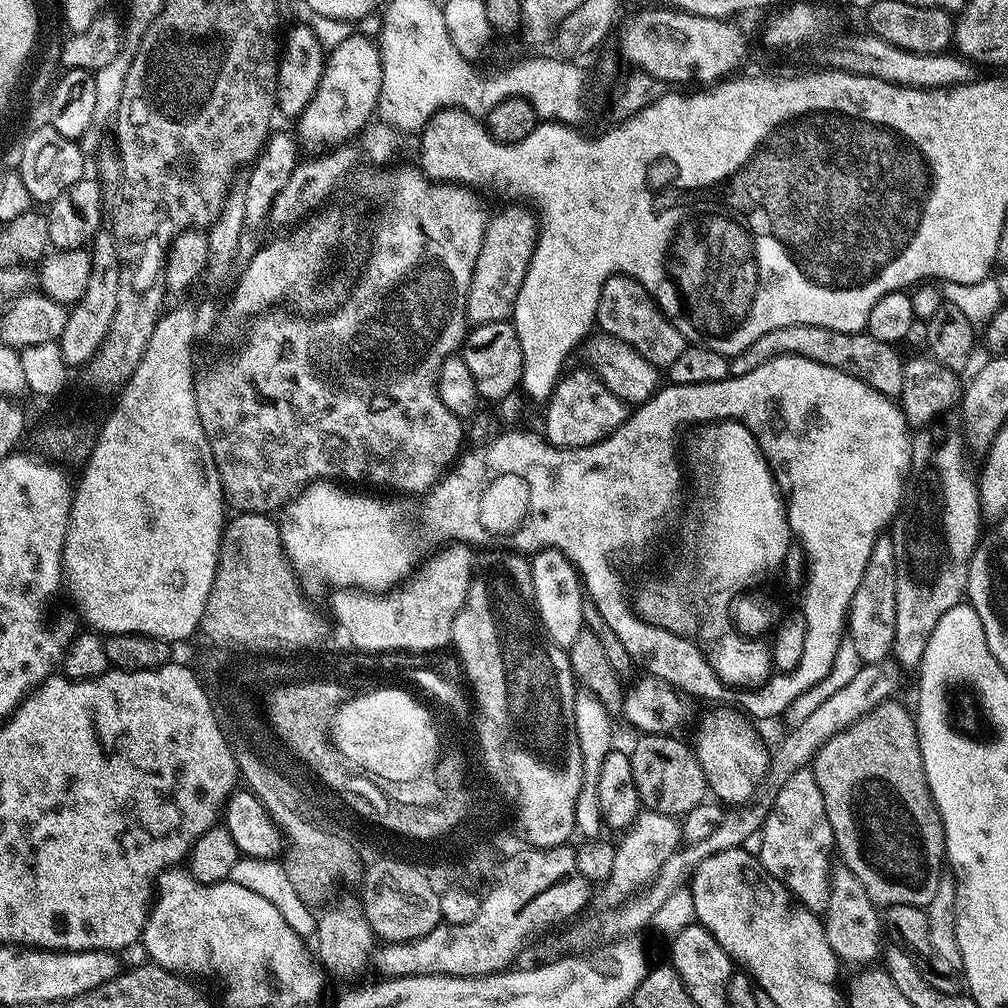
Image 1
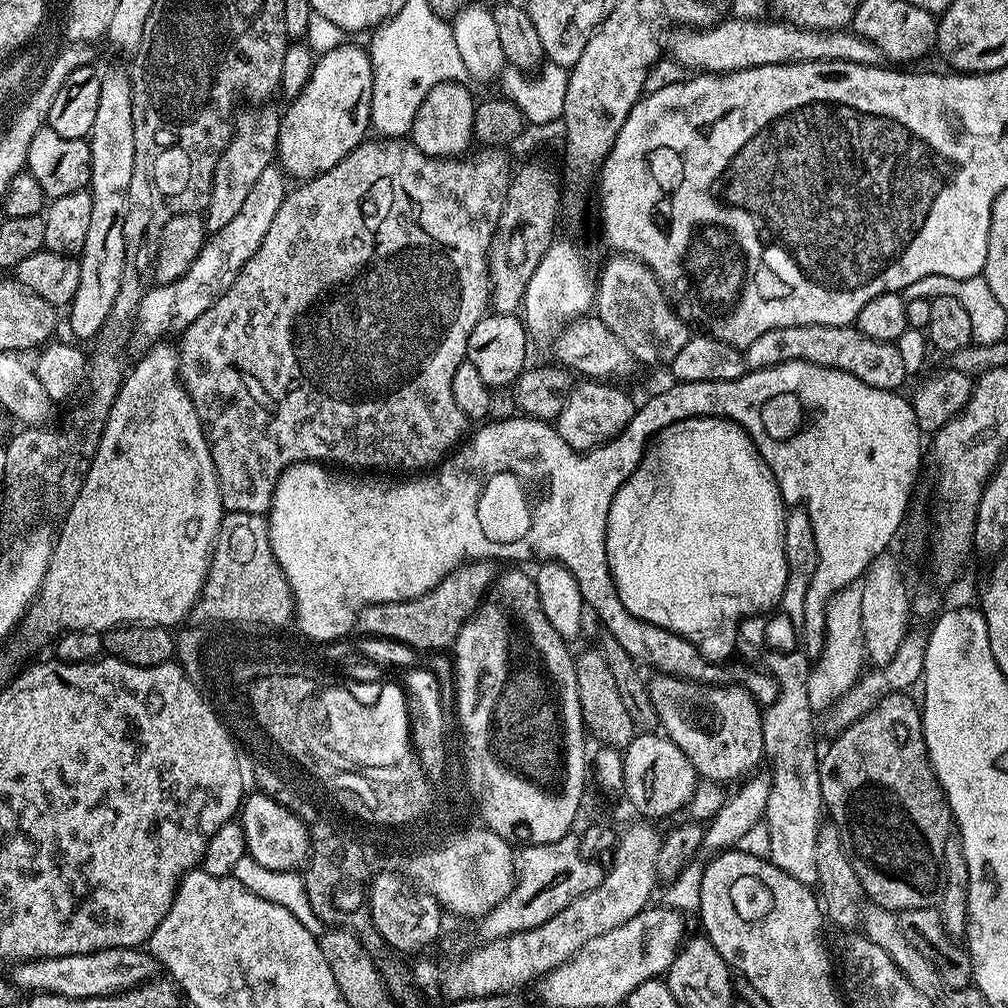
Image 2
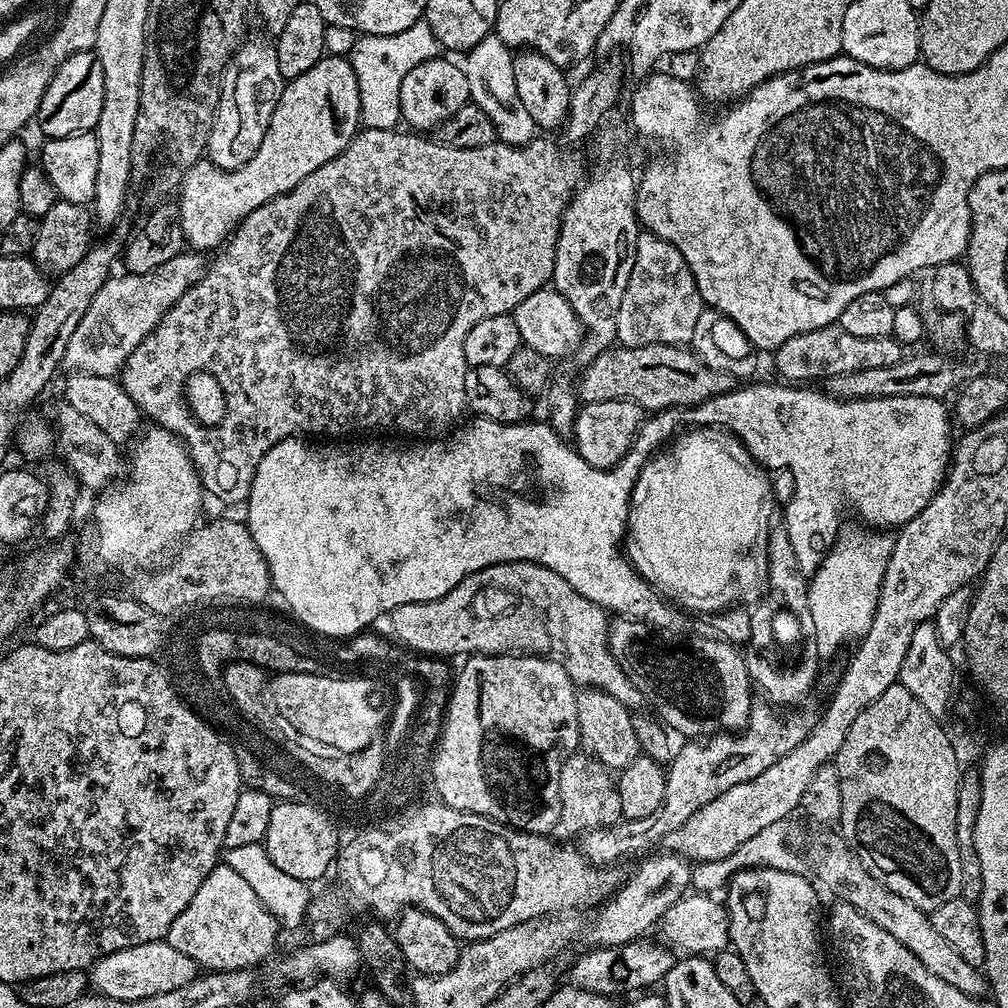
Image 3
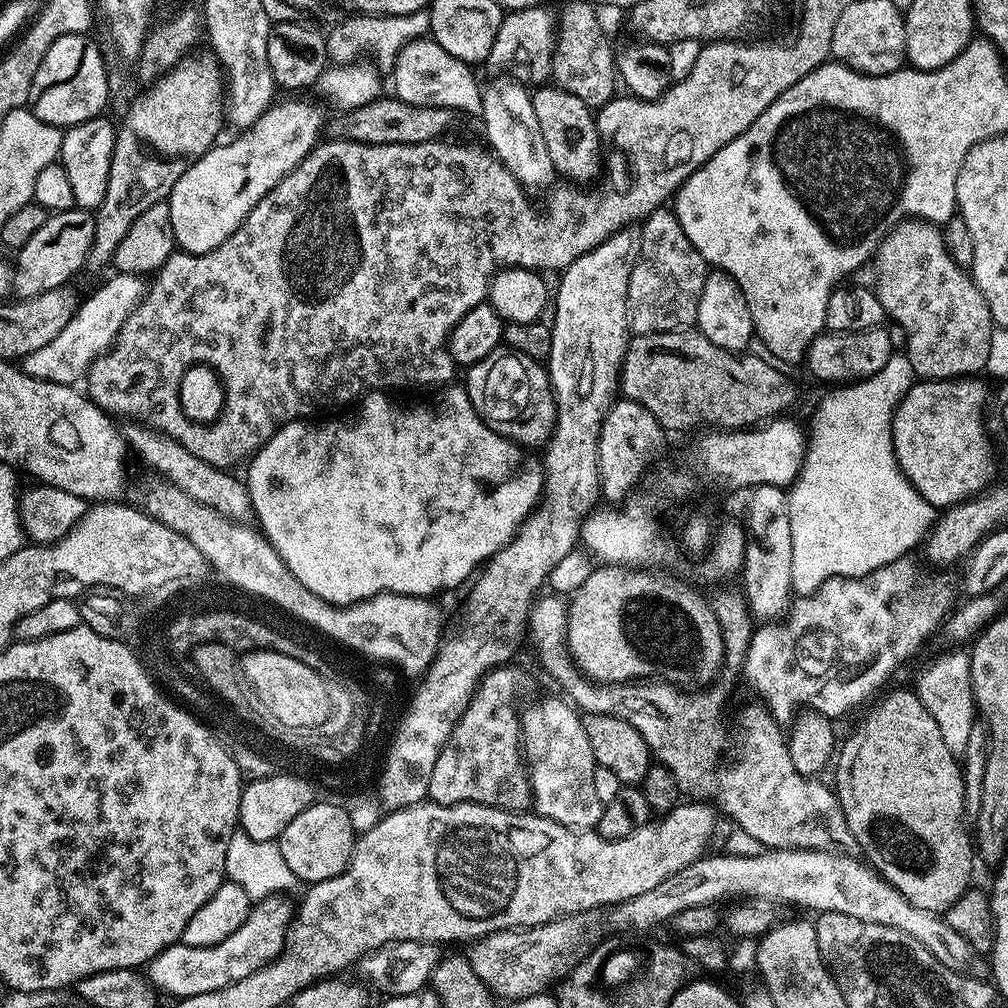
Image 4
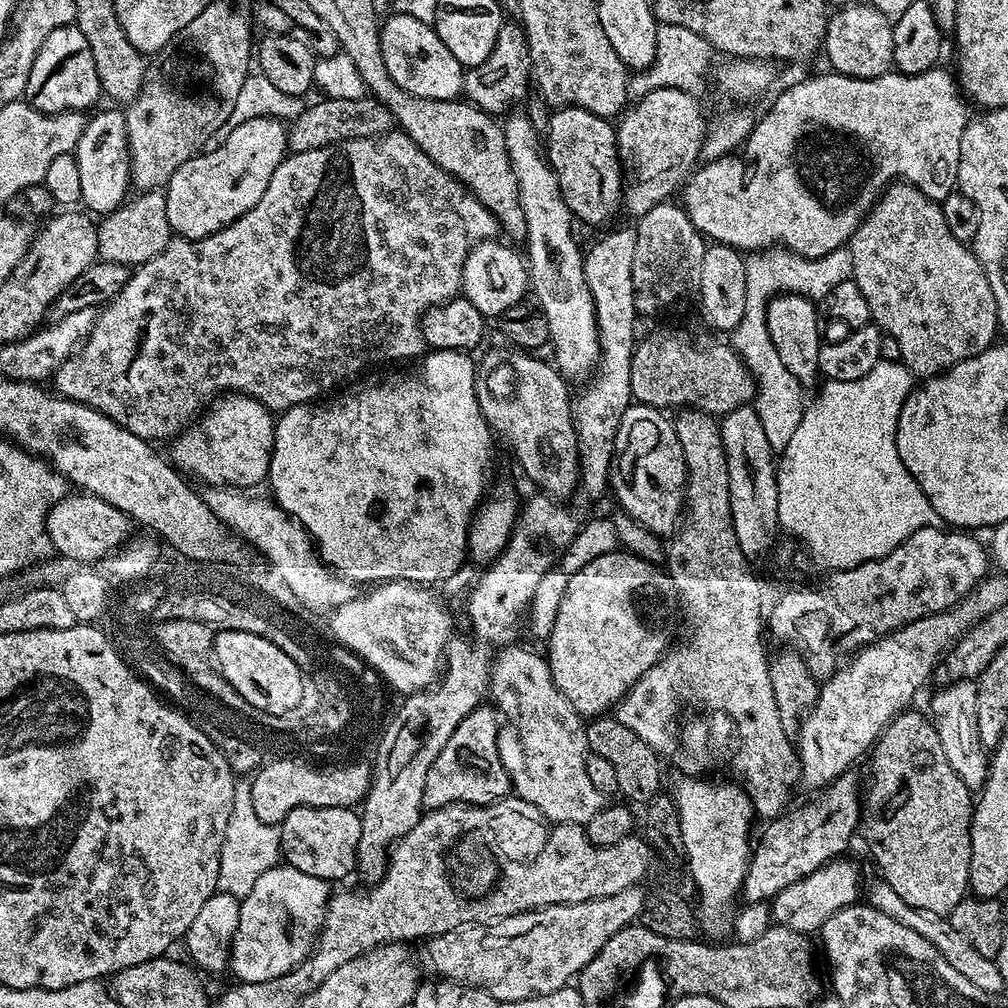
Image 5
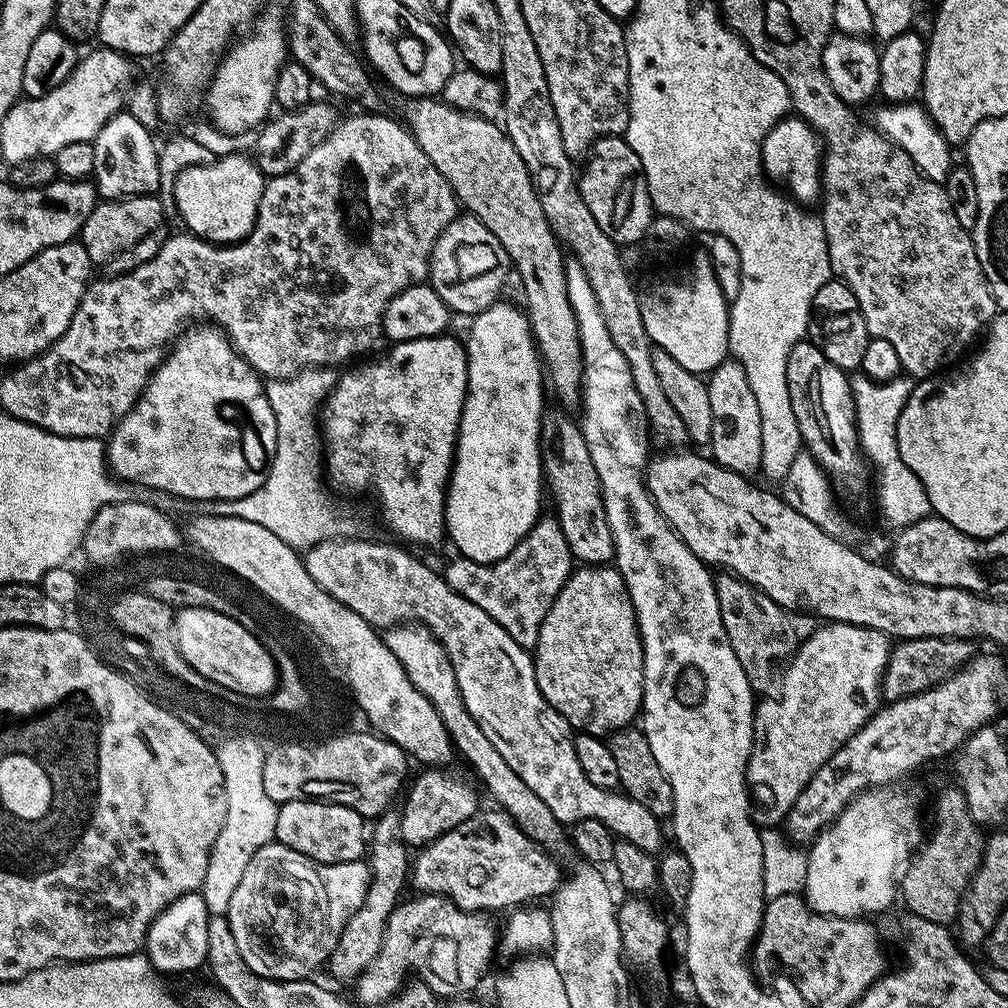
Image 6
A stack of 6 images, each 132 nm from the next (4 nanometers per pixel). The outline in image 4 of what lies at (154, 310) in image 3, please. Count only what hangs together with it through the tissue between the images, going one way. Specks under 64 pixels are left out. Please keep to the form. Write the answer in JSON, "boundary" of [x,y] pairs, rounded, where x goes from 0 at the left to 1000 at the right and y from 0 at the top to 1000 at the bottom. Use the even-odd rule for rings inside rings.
{"boundary":[[[111,272],[111,275],[88,296],[75,306],[69,319],[54,339],[46,339],[46,343],[34,347],[34,351],[25,353],[22,364],[30,375],[38,375],[42,379],[74,382],[86,374],[93,358],[103,352],[115,339],[115,332],[121,327],[125,315],[145,293],[145,282],[140,275]]]}

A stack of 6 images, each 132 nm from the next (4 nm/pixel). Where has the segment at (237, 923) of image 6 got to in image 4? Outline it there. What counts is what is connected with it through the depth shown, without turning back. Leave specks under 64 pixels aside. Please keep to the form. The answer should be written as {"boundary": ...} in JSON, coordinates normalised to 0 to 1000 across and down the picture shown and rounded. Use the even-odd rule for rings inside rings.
{"boundary":[[[274,891],[257,894],[246,906],[244,915],[240,915],[236,923],[225,926],[222,933],[215,937],[208,938],[188,938],[182,935],[170,937],[152,952],[147,953],[145,957],[147,976],[160,985],[168,984],[171,990],[182,990],[220,982],[240,970],[248,970],[248,966],[269,956],[282,941],[280,920],[278,921],[278,895]]]}

